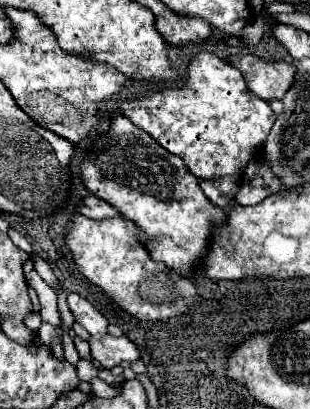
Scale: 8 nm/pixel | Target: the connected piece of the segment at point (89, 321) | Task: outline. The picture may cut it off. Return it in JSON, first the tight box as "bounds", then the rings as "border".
{"bounds":[68,293,108,337],"border":[[[68,293],[68,307],[74,315],[74,319],[94,337],[102,337],[106,335],[106,327],[108,327],[108,319],[92,305],[88,303],[82,295],[78,293]]]}

